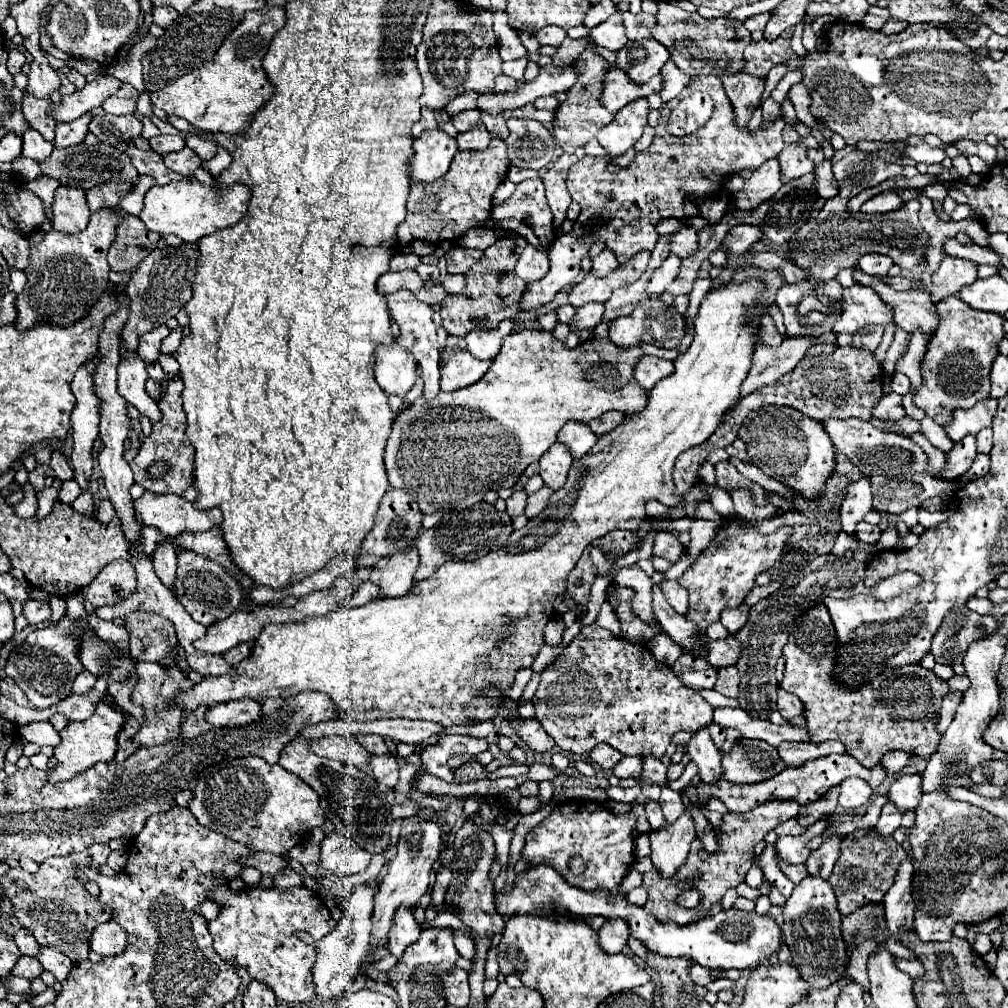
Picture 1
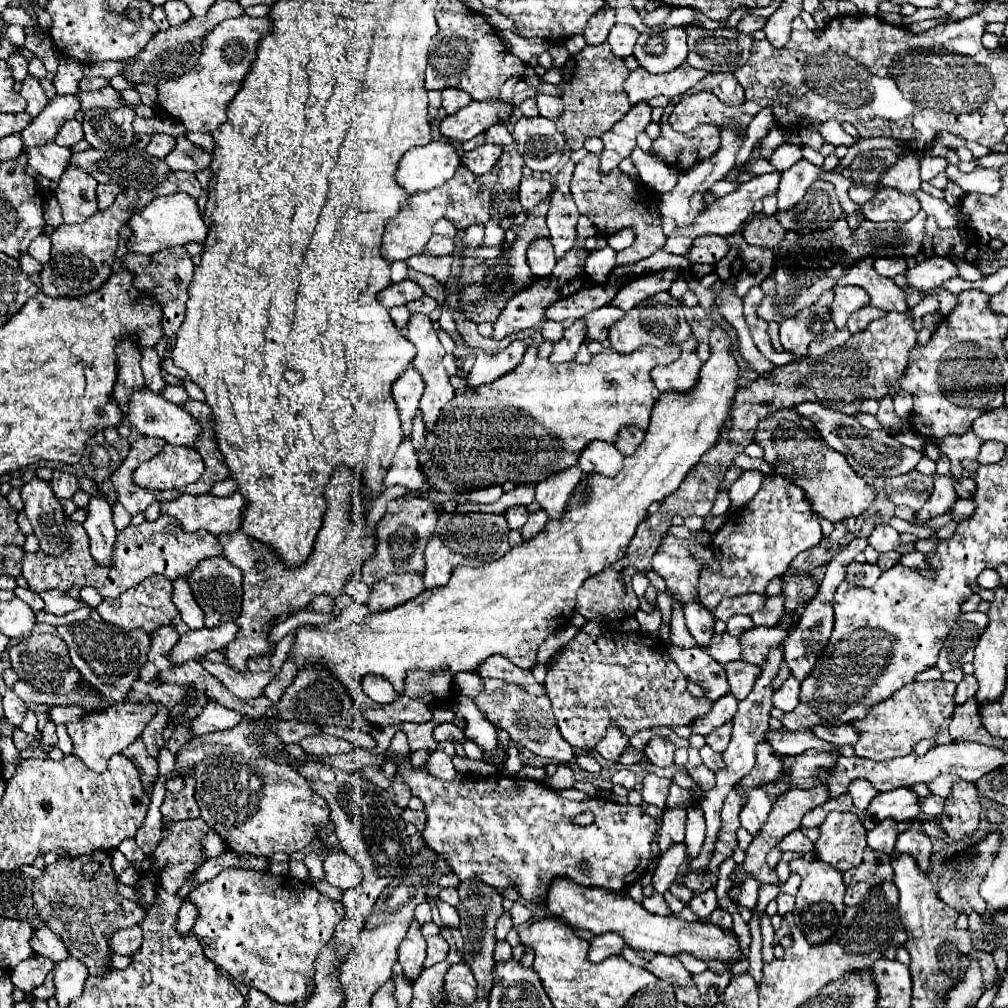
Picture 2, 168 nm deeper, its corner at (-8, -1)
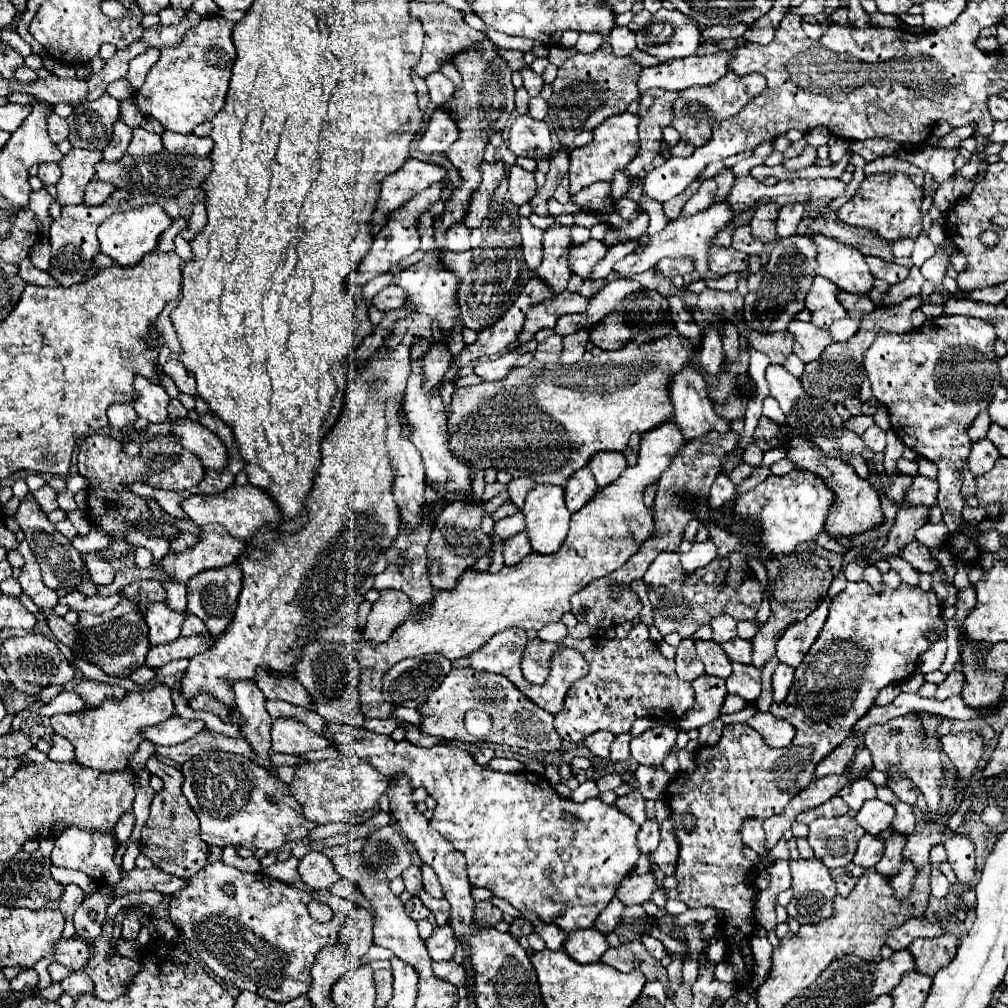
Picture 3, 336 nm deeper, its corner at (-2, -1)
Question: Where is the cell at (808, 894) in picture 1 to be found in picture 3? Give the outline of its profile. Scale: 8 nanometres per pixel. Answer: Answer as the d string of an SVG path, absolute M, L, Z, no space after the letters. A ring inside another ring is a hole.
M818 859L790 861L792 869L792 901L788 915L798 923L816 923L832 915L832 901L836 897L834 881Z

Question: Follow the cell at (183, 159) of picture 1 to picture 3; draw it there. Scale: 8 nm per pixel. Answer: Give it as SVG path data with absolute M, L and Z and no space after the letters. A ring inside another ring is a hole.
M164 131L162 141L164 141L164 147L170 153L184 153L184 155L188 155L188 153L192 153L192 155L208 155L212 151L212 147L214 147L212 137L198 137L194 133L182 135L182 133Z

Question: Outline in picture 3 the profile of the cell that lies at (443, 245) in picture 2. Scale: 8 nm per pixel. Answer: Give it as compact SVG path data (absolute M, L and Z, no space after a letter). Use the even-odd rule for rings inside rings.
M458 223L456 227L450 227L446 231L446 245L450 251L466 251L470 249L470 229L464 223Z

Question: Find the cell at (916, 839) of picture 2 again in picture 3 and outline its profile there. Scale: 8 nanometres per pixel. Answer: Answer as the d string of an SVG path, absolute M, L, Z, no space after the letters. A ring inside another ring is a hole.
M894 801L892 807L894 807L894 811L896 811L896 815L894 815L894 819L892 819L892 827L894 827L898 833L902 833L902 835L908 837L908 835L914 831L914 821L916 821L914 811L912 811L912 805L902 803L902 801Z

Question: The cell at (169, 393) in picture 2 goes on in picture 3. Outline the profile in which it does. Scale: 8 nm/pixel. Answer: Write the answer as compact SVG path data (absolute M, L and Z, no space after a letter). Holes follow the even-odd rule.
M170 399L168 413L170 413L170 419L186 419L188 417L188 411L182 407L182 403L178 399Z

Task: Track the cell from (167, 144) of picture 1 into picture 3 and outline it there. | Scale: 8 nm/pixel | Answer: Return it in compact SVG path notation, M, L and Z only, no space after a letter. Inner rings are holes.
M140 127L134 129L132 141L130 141L128 149L126 149L128 155L132 155L132 157L138 157L138 155L154 155L158 151L162 151L162 139L160 139L160 135L148 133L148 131L140 129Z

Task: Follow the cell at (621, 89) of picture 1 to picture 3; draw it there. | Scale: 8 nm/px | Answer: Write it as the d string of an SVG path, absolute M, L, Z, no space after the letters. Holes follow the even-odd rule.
M720 51L716 55L690 55L682 59L670 59L658 67L648 67L638 79L640 93L660 87L668 91L682 91L694 85L710 85L728 73L728 61L734 57L732 51Z

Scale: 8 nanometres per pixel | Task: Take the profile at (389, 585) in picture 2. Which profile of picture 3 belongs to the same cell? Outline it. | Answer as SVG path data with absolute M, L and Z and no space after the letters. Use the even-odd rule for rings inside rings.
M384 589L380 591L380 599L374 601L372 611L368 615L368 623L364 629L364 639L368 643L380 645L390 639L394 629L406 621L412 613L410 599L400 589Z

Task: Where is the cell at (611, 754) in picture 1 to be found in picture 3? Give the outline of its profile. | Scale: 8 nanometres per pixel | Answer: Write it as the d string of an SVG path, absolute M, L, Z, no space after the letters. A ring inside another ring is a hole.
M596 731L584 739L584 745L598 757L608 757L610 755L610 743L614 735L610 731Z

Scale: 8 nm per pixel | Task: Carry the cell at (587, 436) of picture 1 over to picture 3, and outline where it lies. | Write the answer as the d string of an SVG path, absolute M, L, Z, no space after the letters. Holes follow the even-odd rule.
M606 451L602 455L594 455L594 459L590 459L590 463L588 463L588 469L592 471L592 475L596 477L596 483L600 487L614 483L626 467L628 467L626 457L622 453L616 453L616 451L614 453Z

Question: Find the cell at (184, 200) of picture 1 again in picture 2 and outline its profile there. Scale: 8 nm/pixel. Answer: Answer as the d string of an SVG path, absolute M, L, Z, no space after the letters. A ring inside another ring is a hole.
M184 191L166 195L166 197L156 197L148 207L144 207L136 215L132 215L128 225L134 231L134 239L130 241L128 249L134 253L146 253L146 255L152 255L156 251L162 251L164 247L172 247L172 245L204 243L204 239L210 231L210 225L206 223L206 217L200 211L196 199Z

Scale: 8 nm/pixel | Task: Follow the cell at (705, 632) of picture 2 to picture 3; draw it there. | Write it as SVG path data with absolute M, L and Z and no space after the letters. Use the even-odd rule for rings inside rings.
M698 641L696 651L698 651L698 657L702 659L702 663L706 665L708 675L714 675L714 677L720 677L720 679L730 677L732 661L720 645L716 645L712 641Z

